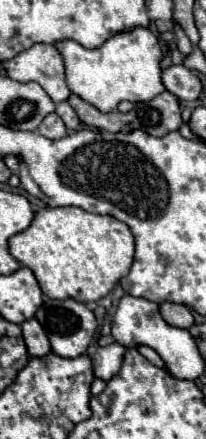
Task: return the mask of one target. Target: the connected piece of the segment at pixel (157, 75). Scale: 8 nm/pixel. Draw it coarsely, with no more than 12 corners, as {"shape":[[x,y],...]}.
{"shape":[[143,27],[97,49],[55,43],[71,93],[115,111],[165,91]]}

